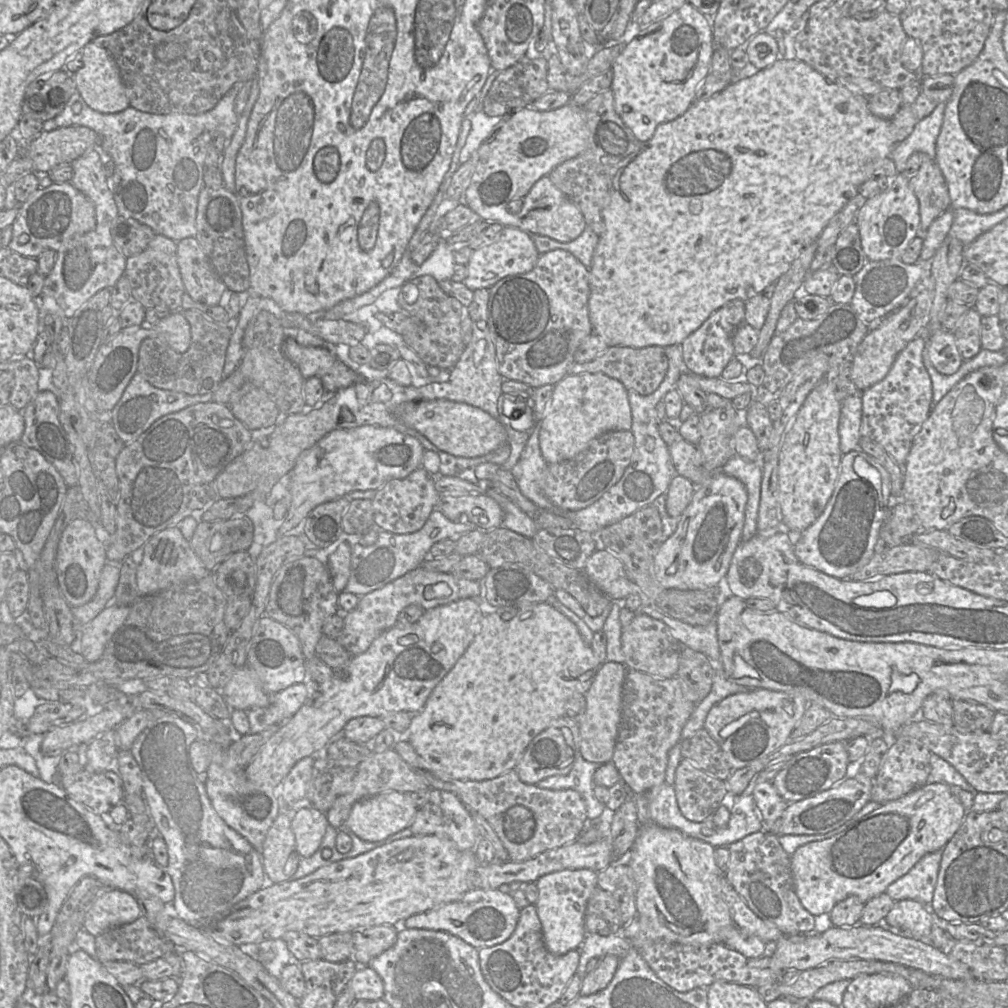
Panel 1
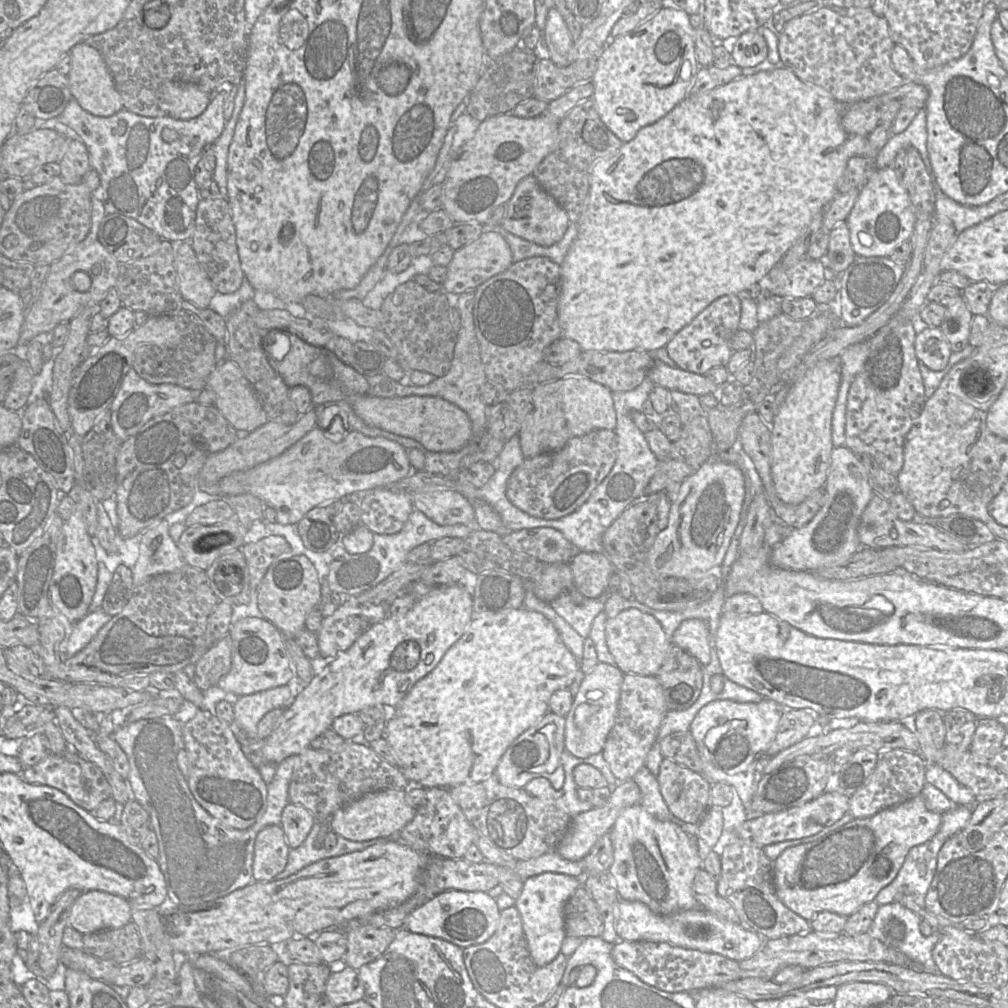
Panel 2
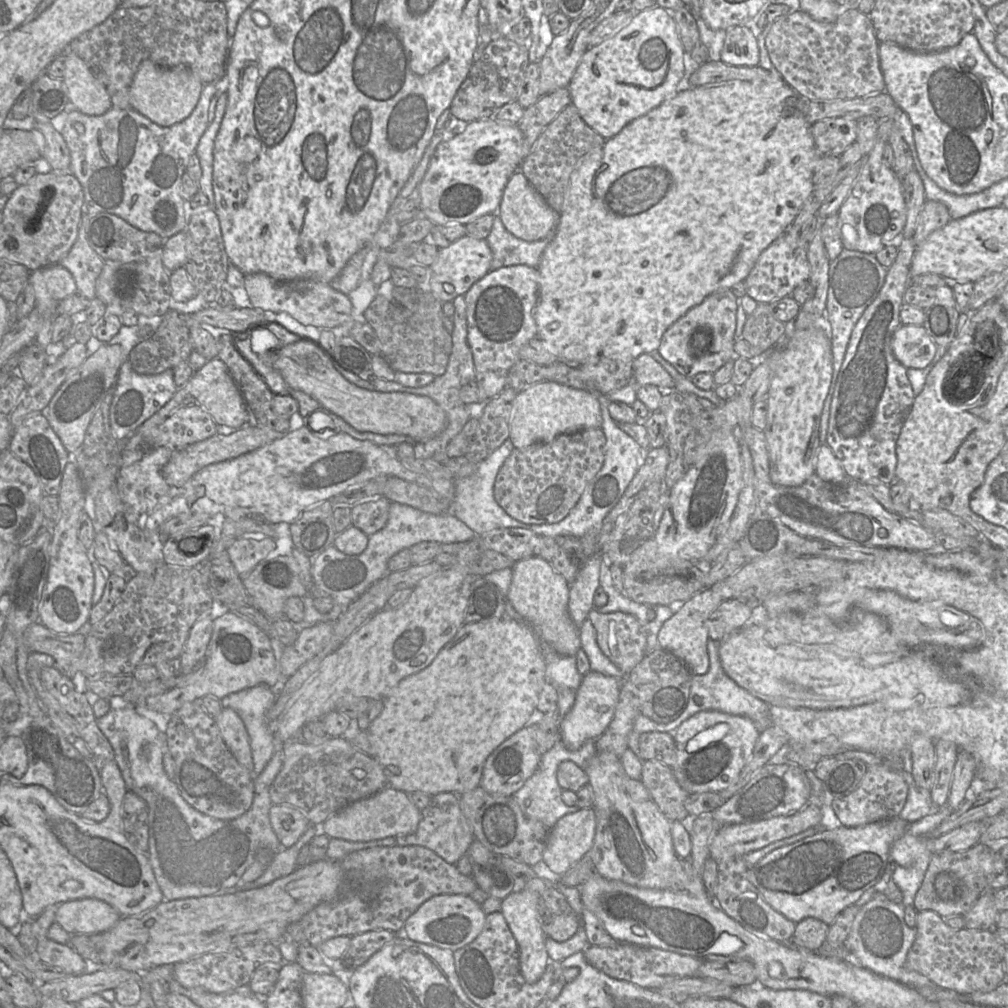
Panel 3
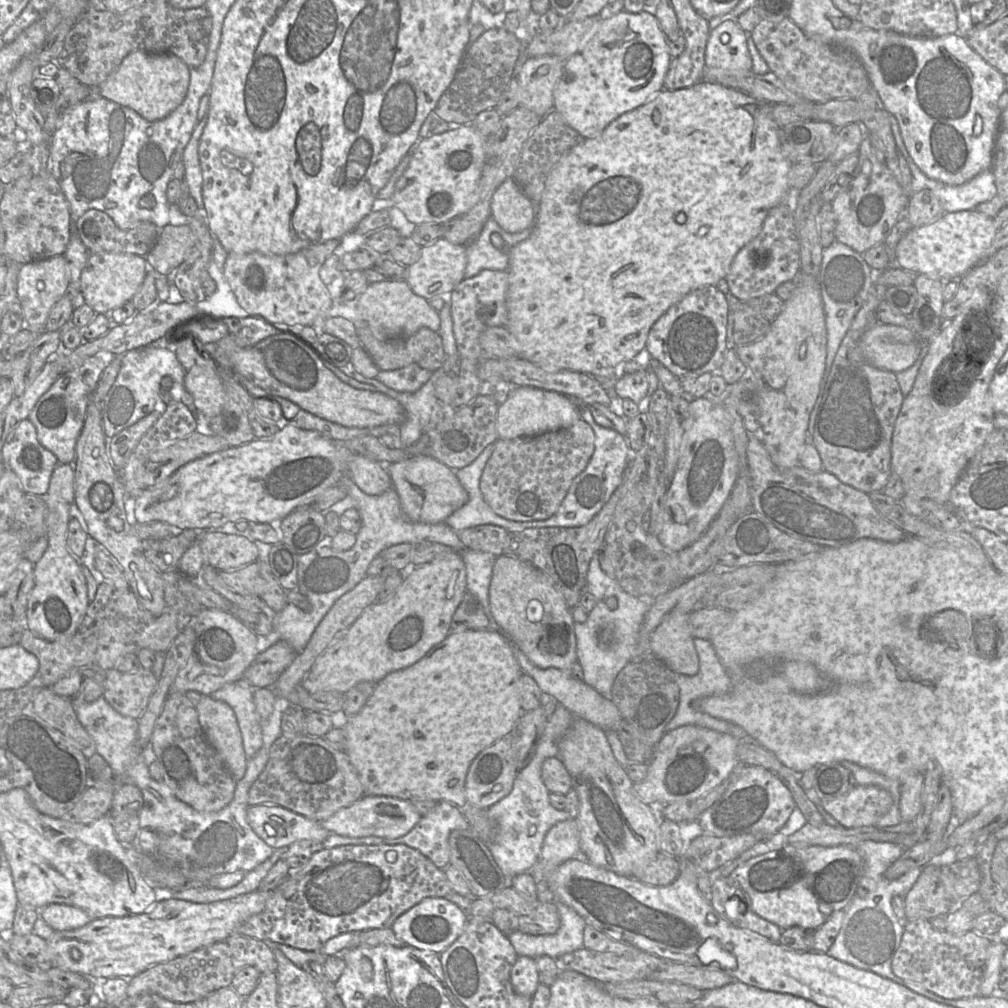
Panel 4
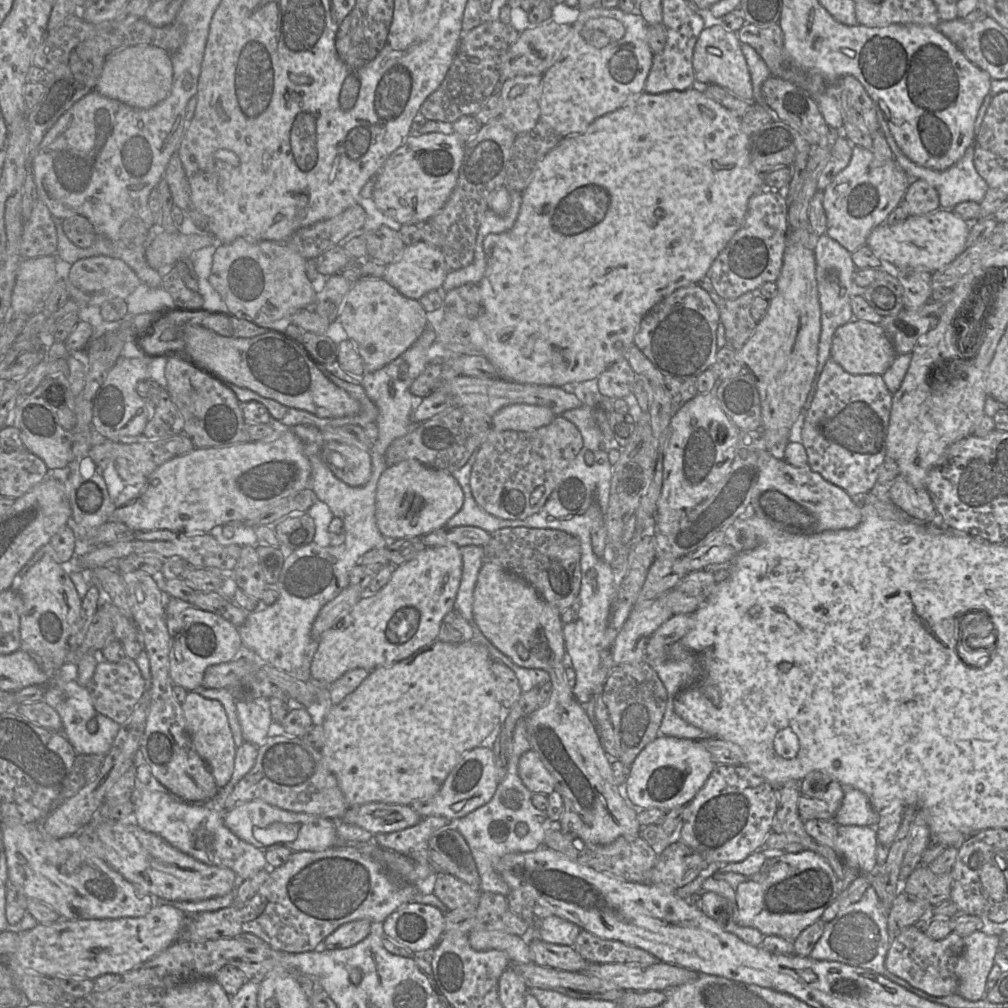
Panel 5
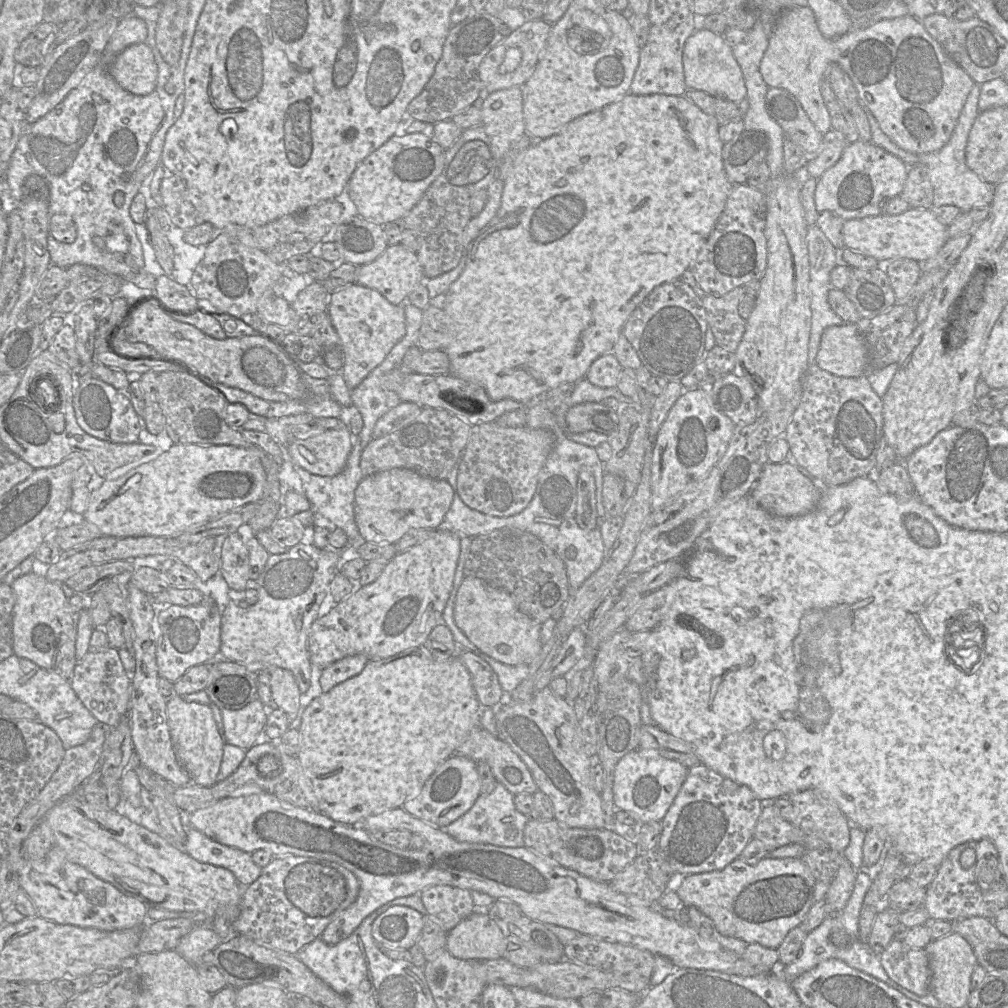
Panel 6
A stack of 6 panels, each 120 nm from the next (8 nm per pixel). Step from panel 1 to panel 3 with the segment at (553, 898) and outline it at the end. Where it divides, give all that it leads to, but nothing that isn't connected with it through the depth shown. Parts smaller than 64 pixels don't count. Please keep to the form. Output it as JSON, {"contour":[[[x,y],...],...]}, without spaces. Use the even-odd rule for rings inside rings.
{"contour":[[[534,877],[524,882],[522,888],[516,888],[515,892],[501,900],[500,912],[503,914],[519,947],[520,971],[527,983],[535,983],[544,974],[549,965],[549,956],[545,946],[547,935],[542,927],[540,915],[540,899],[545,890],[555,886],[545,879]]]}

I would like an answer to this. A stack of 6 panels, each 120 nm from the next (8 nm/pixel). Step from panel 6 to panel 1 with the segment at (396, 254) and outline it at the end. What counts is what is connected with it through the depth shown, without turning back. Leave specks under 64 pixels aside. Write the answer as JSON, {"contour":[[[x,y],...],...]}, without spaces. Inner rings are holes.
{"contour":[[[505,226],[495,241],[473,250],[467,264],[468,275],[462,283],[472,291],[481,288],[489,289],[507,276],[529,272],[536,265],[539,256],[540,254],[528,232],[513,226]]]}

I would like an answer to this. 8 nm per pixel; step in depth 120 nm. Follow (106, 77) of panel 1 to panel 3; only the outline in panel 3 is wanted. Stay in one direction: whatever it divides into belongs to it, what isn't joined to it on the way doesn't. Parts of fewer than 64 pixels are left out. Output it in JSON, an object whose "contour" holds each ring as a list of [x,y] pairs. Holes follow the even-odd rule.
{"contour":[[[69,49],[64,56],[63,81],[69,101],[76,110],[90,116],[100,116],[112,108],[106,88],[92,74],[86,63]]]}

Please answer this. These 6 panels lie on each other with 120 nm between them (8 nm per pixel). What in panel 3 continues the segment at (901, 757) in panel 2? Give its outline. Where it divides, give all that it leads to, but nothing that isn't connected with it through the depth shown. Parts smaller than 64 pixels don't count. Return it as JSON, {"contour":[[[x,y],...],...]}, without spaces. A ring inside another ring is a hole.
{"contour":[[[874,764],[868,767],[857,788],[842,798],[835,798],[831,807],[843,826],[862,826],[898,816],[906,803],[908,790],[901,771],[885,764]]]}

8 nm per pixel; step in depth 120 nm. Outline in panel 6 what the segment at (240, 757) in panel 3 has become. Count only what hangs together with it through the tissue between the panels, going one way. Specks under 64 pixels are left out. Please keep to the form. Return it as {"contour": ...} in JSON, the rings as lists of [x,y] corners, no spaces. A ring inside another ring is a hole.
{"contour":[[[181,695],[167,701],[167,723],[178,761],[199,786],[212,786],[217,782],[223,748],[226,744],[213,716],[212,709],[205,704],[186,701]]]}

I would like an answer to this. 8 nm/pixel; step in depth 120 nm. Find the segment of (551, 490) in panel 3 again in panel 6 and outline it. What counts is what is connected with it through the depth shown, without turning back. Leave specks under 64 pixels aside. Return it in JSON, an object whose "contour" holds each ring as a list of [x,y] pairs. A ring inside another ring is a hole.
{"contour":[[[497,422],[473,425],[460,458],[457,494],[468,507],[487,515],[507,517],[522,512],[534,496],[539,474],[553,450],[554,443],[554,434],[541,428],[509,427]]]}

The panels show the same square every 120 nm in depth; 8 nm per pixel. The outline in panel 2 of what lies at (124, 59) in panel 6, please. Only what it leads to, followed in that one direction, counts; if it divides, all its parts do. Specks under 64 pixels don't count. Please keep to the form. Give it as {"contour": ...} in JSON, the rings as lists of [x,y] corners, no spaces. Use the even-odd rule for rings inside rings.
{"contour":[[[166,81],[158,90],[160,106],[166,115],[188,120],[200,115],[207,107],[210,95],[193,84],[181,81]]]}

